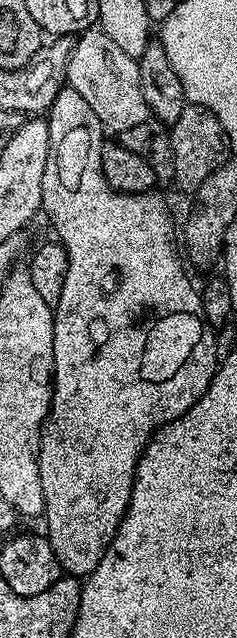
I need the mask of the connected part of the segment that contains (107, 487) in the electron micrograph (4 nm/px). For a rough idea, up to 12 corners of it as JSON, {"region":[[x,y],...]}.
{"region":[[65,87],[42,213],[68,252],[36,462],[98,567],[214,329],[159,192],[117,193]]}

